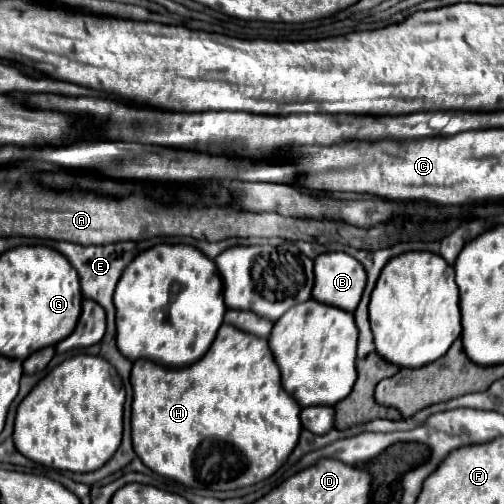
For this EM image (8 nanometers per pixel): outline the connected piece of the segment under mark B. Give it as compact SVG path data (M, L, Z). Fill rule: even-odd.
M327 252L315 258L313 298L353 312L363 296L367 272L345 252Z

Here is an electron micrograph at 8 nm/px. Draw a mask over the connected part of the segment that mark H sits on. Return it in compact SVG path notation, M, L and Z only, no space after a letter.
M223 324L217 332L215 342L211 344L209 352L197 360L191 366L185 366L185 370L175 370L175 368L165 368L159 366L151 360L137 360L131 372L131 384L133 384L133 416L131 416L131 428L133 428L133 448L137 452L137 456L143 460L145 466L149 466L153 472L173 478L185 486L193 486L193 488L211 488L211 490L235 490L235 488L243 488L243 486L251 486L257 484L265 478L269 478L271 474L275 474L281 464L289 458L289 454L293 452L293 448L299 442L299 434L301 434L301 420L299 420L299 412L301 406L283 390L281 386L281 374L279 368L275 364L275 358L269 350L267 340L257 338L255 334L245 334L241 330L237 330L235 326Z

